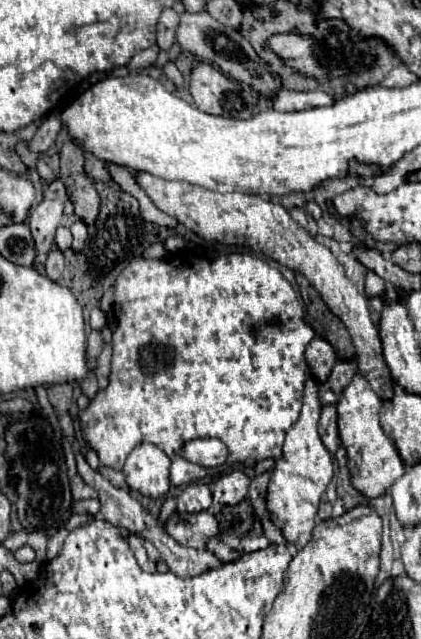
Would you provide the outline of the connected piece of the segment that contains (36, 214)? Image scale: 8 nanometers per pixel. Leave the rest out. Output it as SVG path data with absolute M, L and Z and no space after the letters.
M56 177L48 185L40 205L30 215L28 227L32 231L32 237L36 241L36 251L38 251L34 269L38 269L40 273L44 273L44 261L48 257L52 243L54 243L54 233L56 233L56 227L60 225L62 215L64 215L64 203L66 201L68 201L66 185Z

